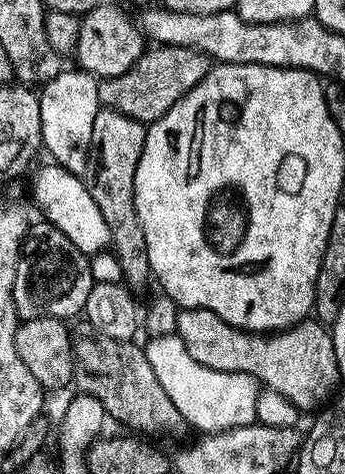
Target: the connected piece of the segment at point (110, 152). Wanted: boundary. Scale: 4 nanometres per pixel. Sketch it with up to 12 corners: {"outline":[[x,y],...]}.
{"outline":[[101,108],[86,181],[123,282],[152,281],[135,177],[147,126]]}

